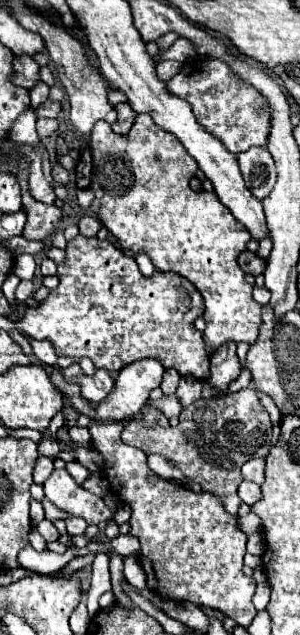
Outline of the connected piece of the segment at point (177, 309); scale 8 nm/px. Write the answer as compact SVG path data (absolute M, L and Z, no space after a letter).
M79 234L77 238L69 240L69 244L67 244L67 260L65 260L63 264L59 264L57 276L59 276L61 282L59 282L59 286L57 286L55 290L51 290L49 298L43 300L39 308L29 308L27 314L25 314L25 318L19 320L17 328L19 328L21 332L25 332L27 336L31 336L31 338L35 338L35 340L47 338L47 340L53 342L55 352L57 352L59 356L87 356L87 358L93 360L95 368L107 368L107 370L111 370L111 372L119 372L123 366L127 366L127 364L131 364L131 362L135 362L135 360L141 360L141 358L159 358L165 368L177 368L181 376L193 376L193 378L197 378L197 380L205 380L205 378L209 376L211 358L209 352L207 352L209 348L207 348L203 340L203 332L196 330L193 325L199 316L203 316L203 308L205 308L205 306L203 306L203 298L201 298L201 294L195 290L195 286L193 286L191 282L187 282L185 278L181 278L179 274L155 272L151 278L145 278L145 276L139 272L137 262L135 262L133 256L121 252L121 250L115 248L109 240L85 238L85 236Z

